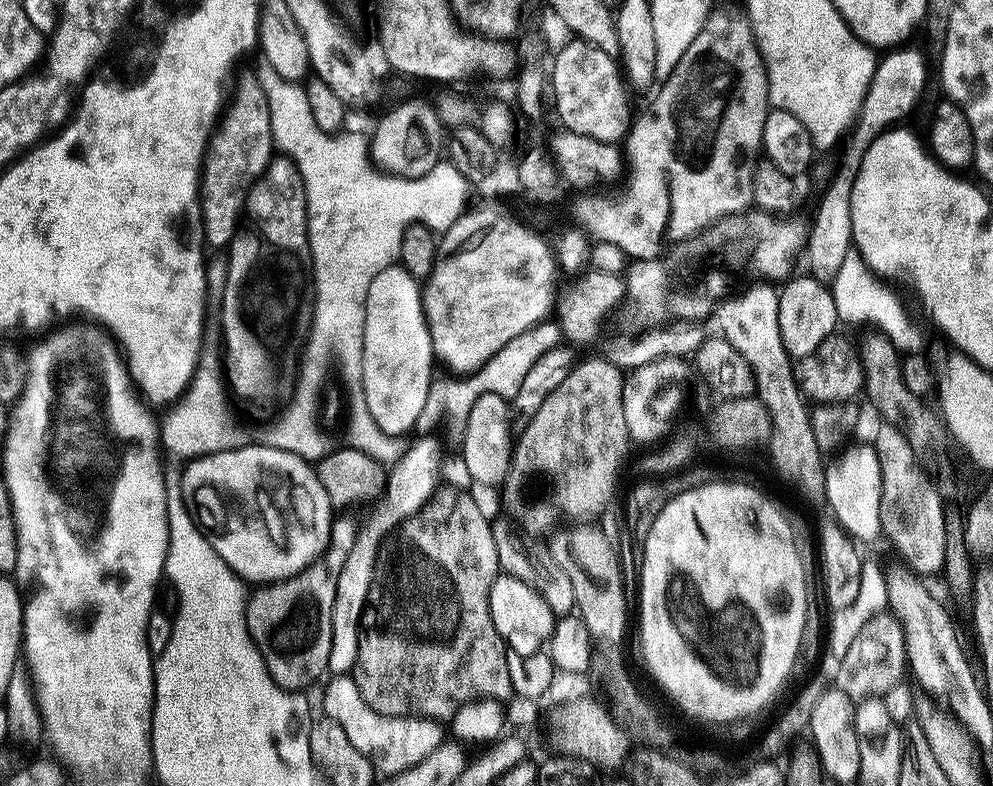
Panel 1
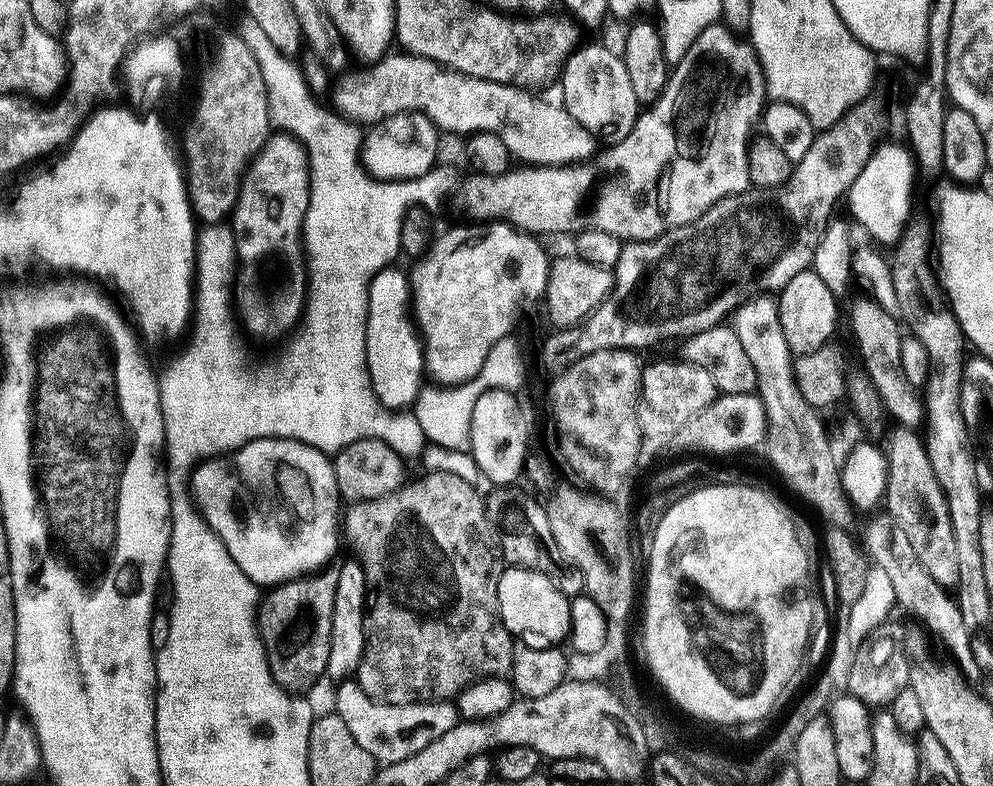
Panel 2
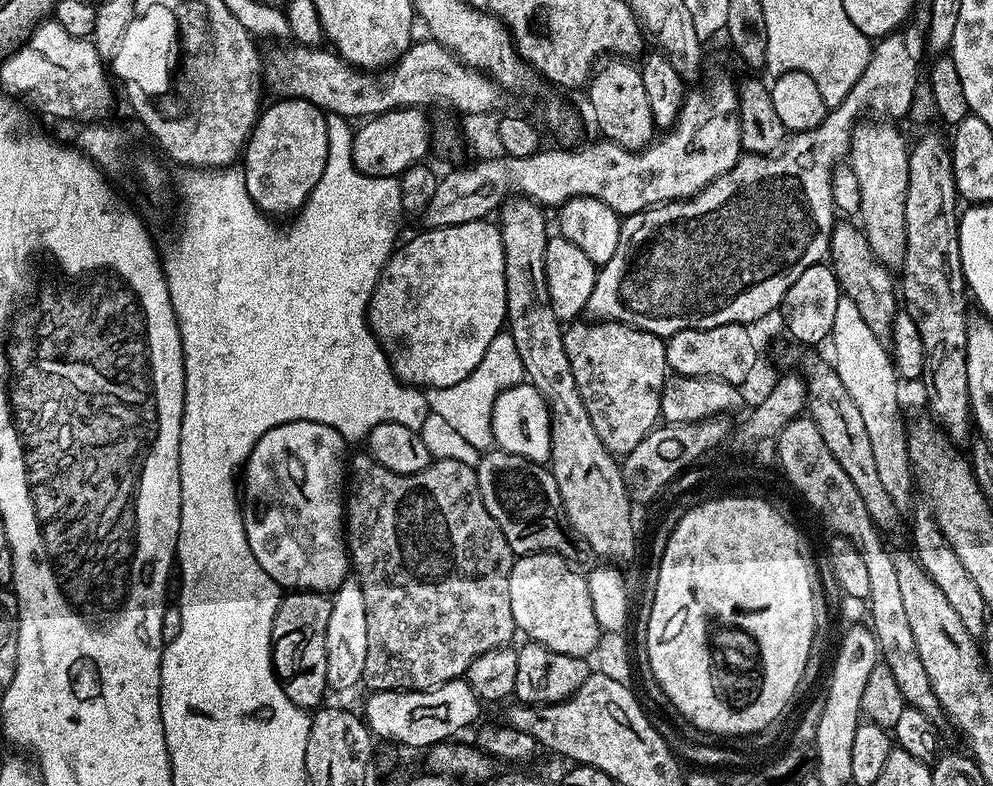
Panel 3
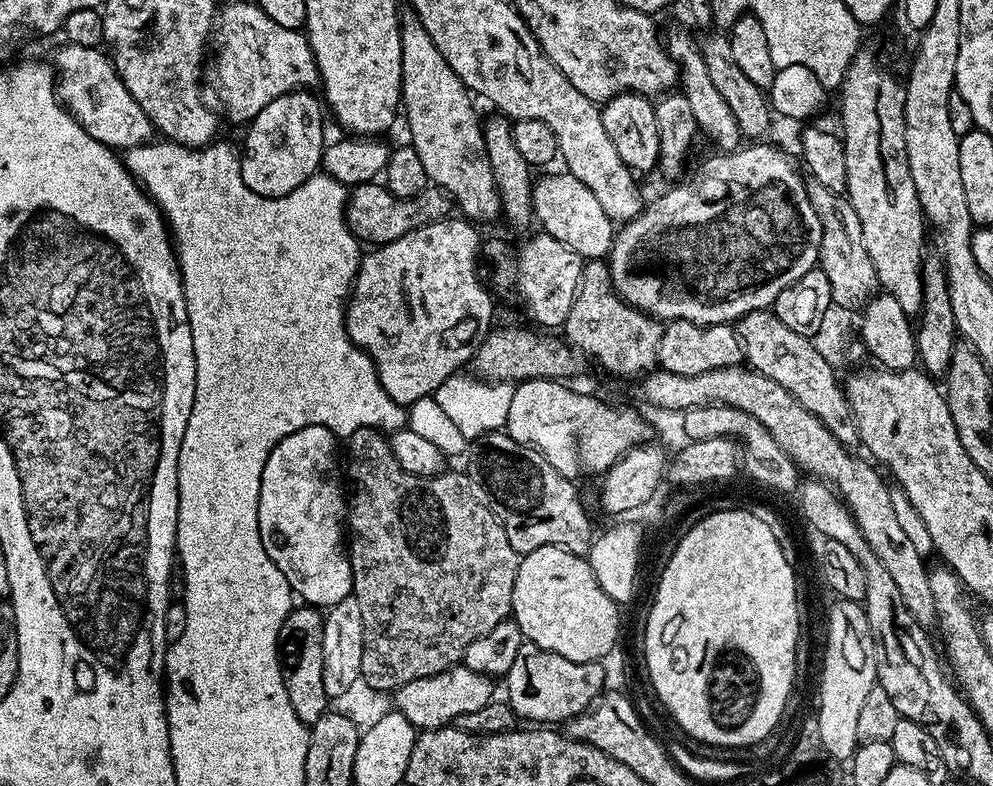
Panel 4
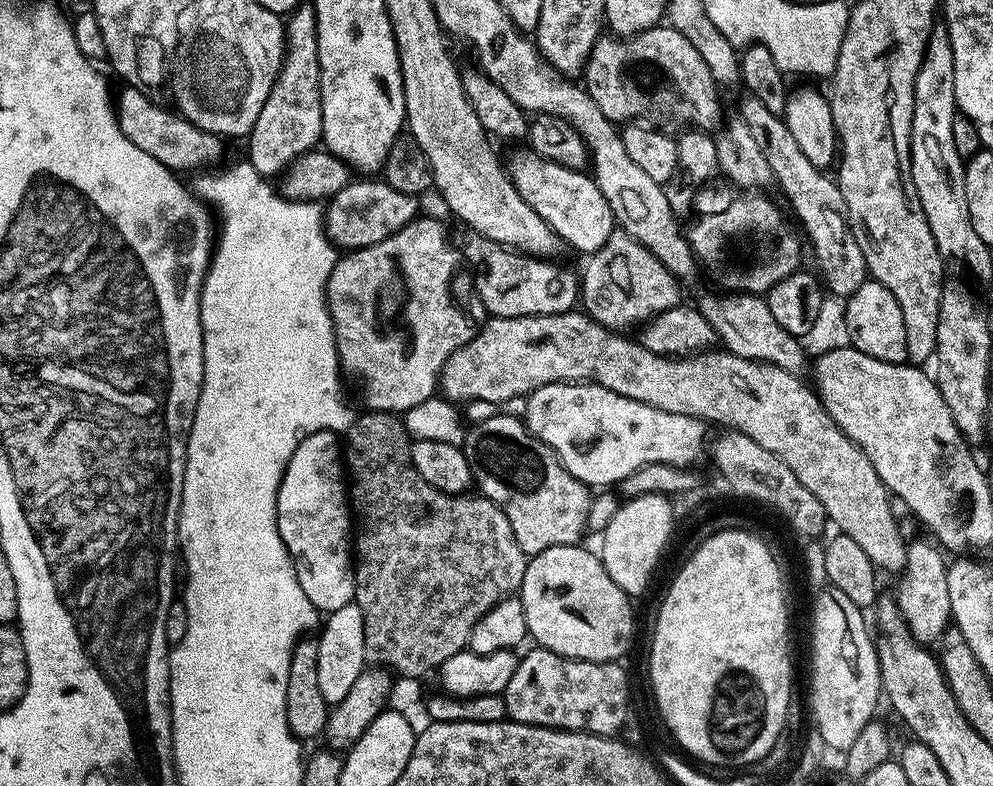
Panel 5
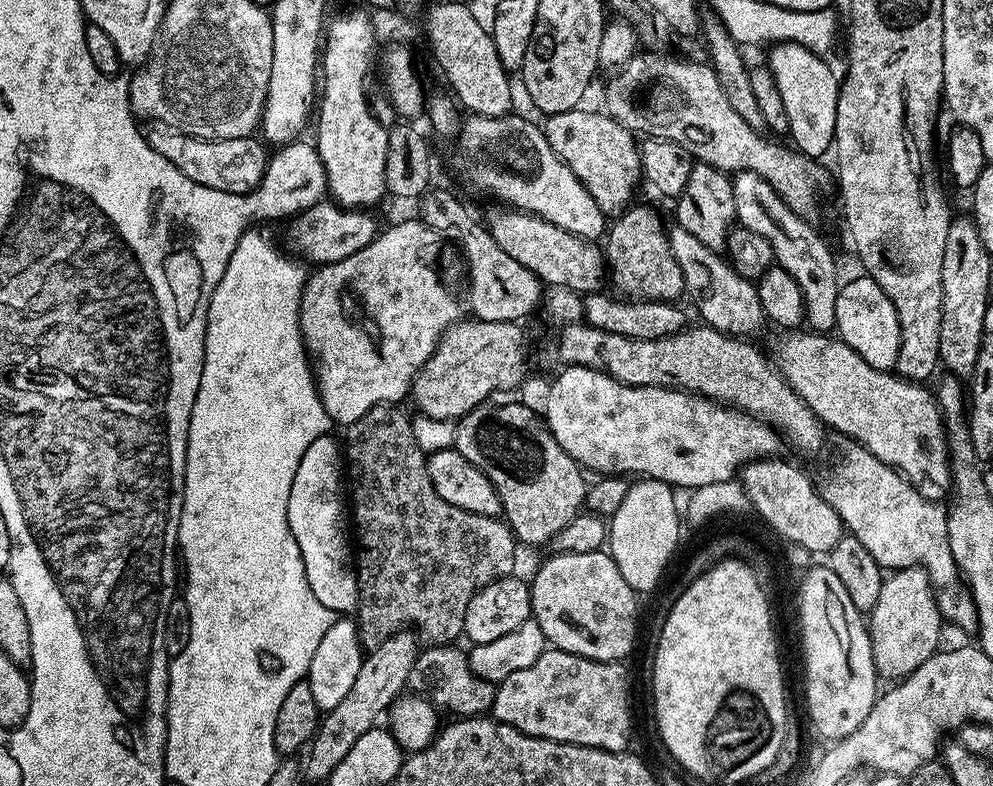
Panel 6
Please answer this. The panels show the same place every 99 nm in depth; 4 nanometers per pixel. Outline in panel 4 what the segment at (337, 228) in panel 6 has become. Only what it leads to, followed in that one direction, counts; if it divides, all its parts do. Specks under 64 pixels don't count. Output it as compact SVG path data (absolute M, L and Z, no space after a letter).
M373 182L355 185L349 191L344 221L357 240L368 246L379 246L402 238L402 234L410 234L410 230L418 230L430 222L445 219L449 215L448 208L449 197L435 186L424 188L416 197L396 197L388 192L383 183Z

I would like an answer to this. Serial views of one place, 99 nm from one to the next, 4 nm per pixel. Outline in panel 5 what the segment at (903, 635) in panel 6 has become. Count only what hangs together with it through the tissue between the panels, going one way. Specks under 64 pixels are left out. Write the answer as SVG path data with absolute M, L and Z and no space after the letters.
M931 539L928 540L916 540L908 544L906 566L899 577L900 589L894 592L896 605L900 607L908 631L925 646L931 645L931 640L939 641L952 619L950 590L946 586L948 564L944 560L945 553Z

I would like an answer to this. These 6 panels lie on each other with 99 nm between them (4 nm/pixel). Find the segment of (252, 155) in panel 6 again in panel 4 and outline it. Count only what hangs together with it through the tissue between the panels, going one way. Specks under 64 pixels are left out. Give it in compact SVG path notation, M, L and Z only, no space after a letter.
M65 43L63 47L57 50L56 64L54 63L54 72L58 77L56 95L60 103L64 105L64 109L80 122L82 130L86 130L90 138L102 142L107 148L113 150L127 150L139 144L149 143L154 136L152 123L148 120L146 112L142 110L142 106L134 100L123 85L115 63L107 55L104 57L100 48L87 48L70 43Z

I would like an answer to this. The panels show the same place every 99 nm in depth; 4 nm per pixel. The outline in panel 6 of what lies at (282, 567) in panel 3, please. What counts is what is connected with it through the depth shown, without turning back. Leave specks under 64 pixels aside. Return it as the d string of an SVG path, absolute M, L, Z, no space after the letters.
M319 436L317 440L310 442L310 446L306 446L306 454L302 454L302 462L298 462L298 470L290 486L288 525L298 542L306 570L306 582L310 582L314 598L318 598L318 602L322 602L322 606L326 606L326 610L333 614L352 614L356 611L358 582L354 567L354 548L350 543L350 512L346 507L346 464L342 459L341 441L335 440L334 436Z

